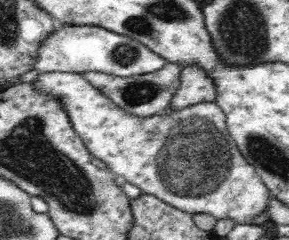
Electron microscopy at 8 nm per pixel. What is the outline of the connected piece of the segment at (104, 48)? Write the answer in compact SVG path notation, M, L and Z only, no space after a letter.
M58 26L58 30L50 34L46 42L42 42L42 48L38 50L38 64L34 70L40 70L44 74L50 72L90 74L92 70L92 72L112 74L112 76L132 76L132 74L156 72L166 62L168 60L164 60L160 54L132 40L130 36L116 34L100 26Z

